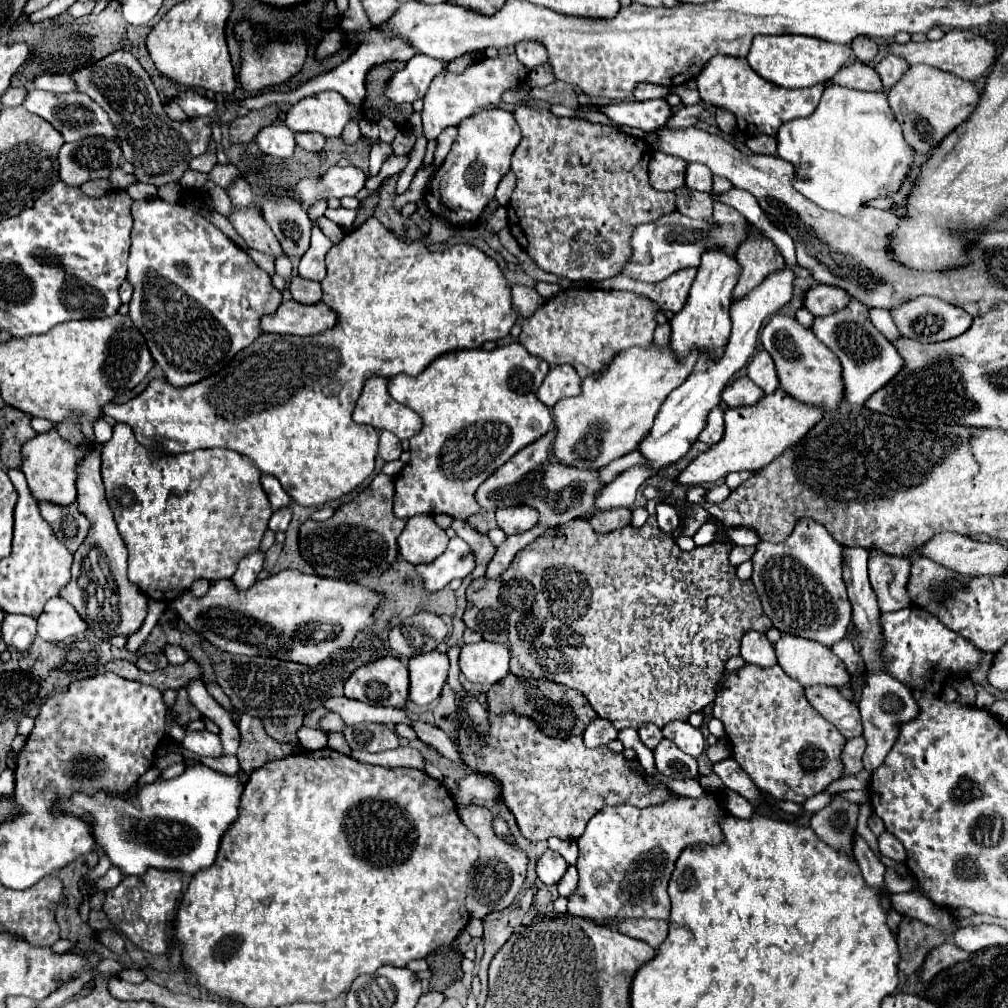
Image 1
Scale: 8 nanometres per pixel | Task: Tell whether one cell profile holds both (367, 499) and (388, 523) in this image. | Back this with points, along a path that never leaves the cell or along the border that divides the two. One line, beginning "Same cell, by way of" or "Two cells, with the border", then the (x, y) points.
Same cell, by way of (382, 509)

